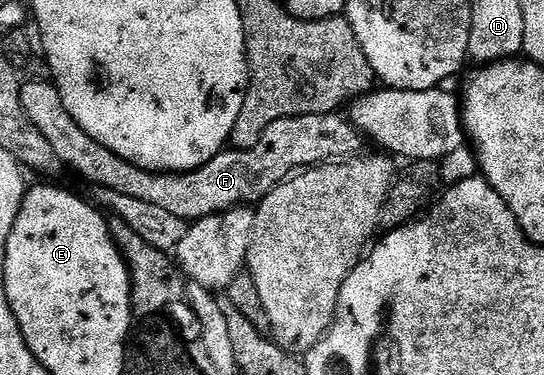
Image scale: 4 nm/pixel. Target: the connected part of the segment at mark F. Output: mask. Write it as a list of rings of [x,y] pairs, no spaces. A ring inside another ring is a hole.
[[[48,79],[45,80],[33,80],[30,84],[28,82],[22,83],[21,101],[23,102],[23,110],[27,110],[27,118],[31,118],[31,122],[35,122],[35,126],[39,126],[43,138],[47,138],[47,142],[51,142],[51,147],[55,149],[55,154],[60,158],[62,165],[66,169],[74,168],[83,179],[90,180],[90,185],[98,188],[109,188],[119,194],[127,194],[127,198],[139,198],[139,202],[148,202],[151,206],[159,206],[163,210],[167,210],[167,214],[175,214],[175,218],[186,222],[202,220],[208,216],[226,212],[231,208],[256,206],[260,204],[263,197],[271,194],[271,190],[284,184],[294,174],[330,162],[351,160],[355,156],[362,155],[363,152],[363,148],[361,148],[362,133],[358,132],[344,115],[331,112],[327,114],[303,114],[302,116],[284,116],[271,122],[267,126],[267,130],[263,130],[263,134],[259,138],[259,142],[255,142],[255,146],[251,146],[247,150],[220,152],[218,156],[211,158],[211,162],[207,162],[190,172],[148,172],[115,154],[111,154],[111,150],[107,150],[107,146],[95,142],[95,138],[88,136],[79,126],[79,122],[75,122],[75,118],[71,118],[71,114],[67,114],[67,106],[63,106],[63,98],[59,94],[57,85]]]

